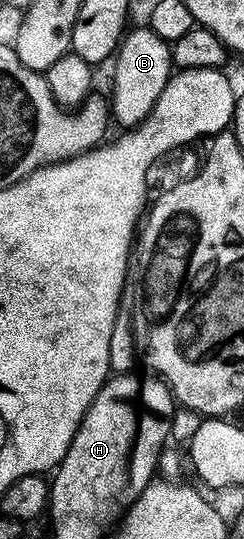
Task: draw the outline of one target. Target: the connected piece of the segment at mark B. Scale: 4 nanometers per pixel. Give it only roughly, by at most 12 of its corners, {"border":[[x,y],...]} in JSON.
{"border":[[142,26],[113,61],[112,120],[150,117],[175,71],[171,45]]}

